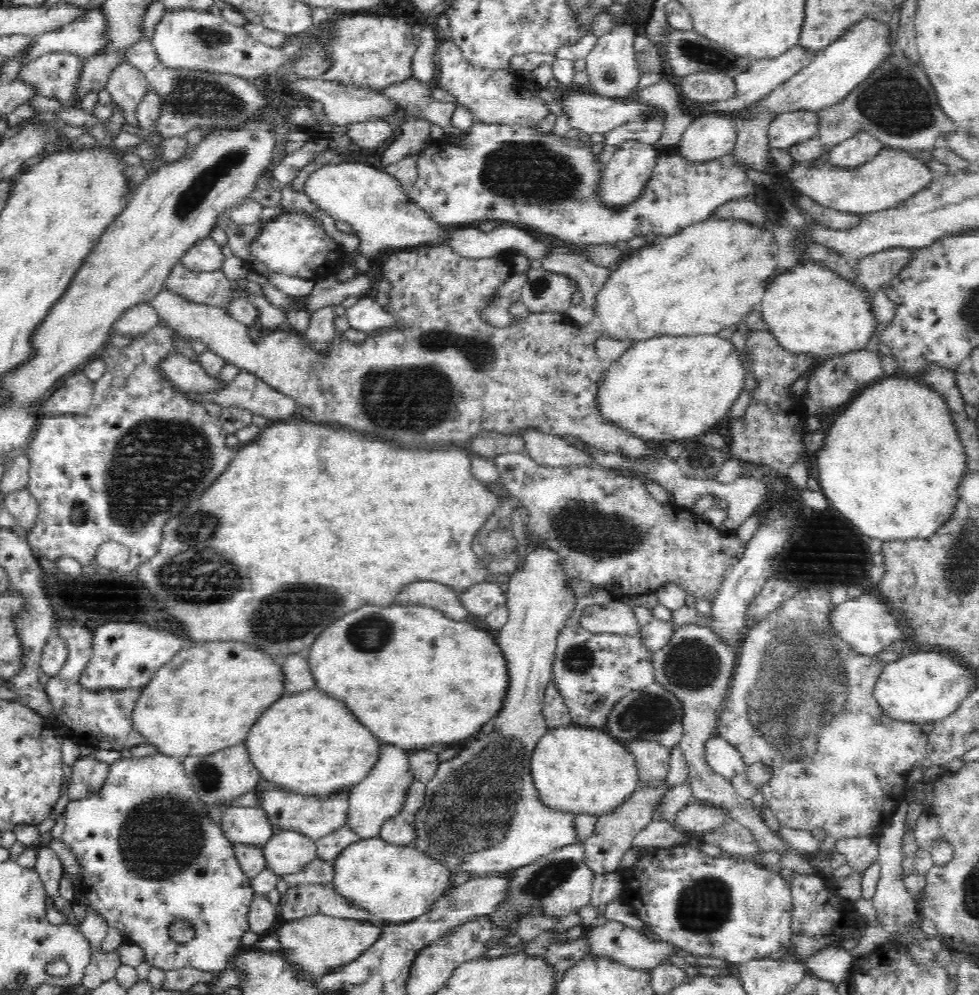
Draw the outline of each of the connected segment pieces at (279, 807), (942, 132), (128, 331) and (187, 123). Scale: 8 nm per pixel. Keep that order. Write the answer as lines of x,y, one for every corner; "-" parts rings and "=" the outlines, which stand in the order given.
262,779
256,786
256,800
258,808
267,816
268,822
278,830
300,832
313,841
320,840
335,830
342,828
345,821
345,800
350,791
340,795
329,795
328,797
315,798
314,796
290,792
279,788
276,784
=
894,14
887,26
891,51
838,104
817,112
817,132
827,149
835,143
852,138
858,132
866,132
884,149
933,152
937,147
945,146
948,136
963,131
940,108
934,86
930,84
924,68
918,62
908,59
898,45
898,28
900,21
=
150,302
140,303
126,310
111,328
120,335
135,337
154,328
161,318
=
144,36
141,42
134,46
132,65
145,76
148,86
162,95
162,114
158,118
155,130
163,138
186,136
194,128
201,128
202,132
214,129
221,131
228,125
245,121
248,116
258,111
273,111
270,102
256,89
252,81
223,74
164,68
153,52
152,42
144,39

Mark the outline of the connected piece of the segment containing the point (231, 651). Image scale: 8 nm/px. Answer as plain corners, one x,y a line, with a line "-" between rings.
220,640
220,642
198,641
194,642
194,644
190,644
189,642
160,668
154,675
154,678
143,687
133,713
135,730
143,734
147,743
154,746
159,754
178,756
182,759
185,756
208,756
209,754
214,754
226,748
244,744
246,736
248,736
250,728
256,724
256,720
258,720
272,704
278,702
282,696
287,694
286,683
284,683
284,671
282,671
282,664
278,664
278,662
281,662
279,658
278,660
274,660
272,654
268,654
268,652
264,652
264,650
260,650
260,648
256,648
254,644
246,644
246,642
230,642
230,640

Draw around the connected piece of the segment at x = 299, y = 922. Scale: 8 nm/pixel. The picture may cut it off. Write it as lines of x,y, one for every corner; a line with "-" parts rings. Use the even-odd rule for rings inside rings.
313,914
292,920
281,920
265,935
272,932
276,934
276,940
281,946
279,952
297,972
322,978
339,970
344,964
348,964
364,952
364,949
377,939
380,929
380,923
358,922
347,918

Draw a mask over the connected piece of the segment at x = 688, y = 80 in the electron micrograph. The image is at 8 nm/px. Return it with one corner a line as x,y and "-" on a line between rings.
718,70
685,74
671,80
680,96
698,102
724,100
735,91
733,78

